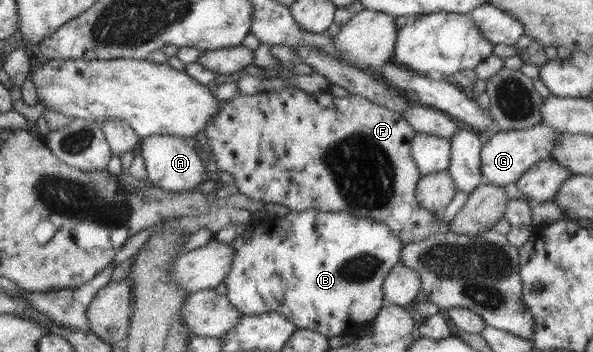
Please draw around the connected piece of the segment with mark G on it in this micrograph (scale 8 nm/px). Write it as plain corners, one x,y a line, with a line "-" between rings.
537,124
529,129
502,130
490,141
484,143
481,152
482,170
488,184
506,186
518,182
522,174
527,173
540,161
549,159
557,147
557,140
561,137
548,125

